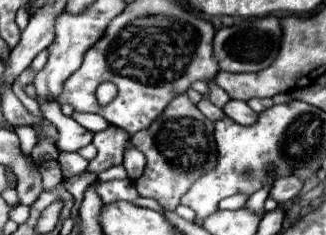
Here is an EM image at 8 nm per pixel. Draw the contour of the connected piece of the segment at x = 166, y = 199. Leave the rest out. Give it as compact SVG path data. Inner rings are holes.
M187 94L175 96L167 110L163 110L163 114L149 128L145 128L145 132L133 134L133 146L147 158L147 166L135 180L135 188L141 196L157 200L165 210L175 210L191 184L215 168L217 162L213 122L199 112Z

